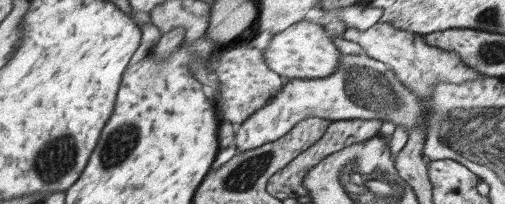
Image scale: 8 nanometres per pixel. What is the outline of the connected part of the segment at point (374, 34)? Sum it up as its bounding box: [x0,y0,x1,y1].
[343,22,488,100]

